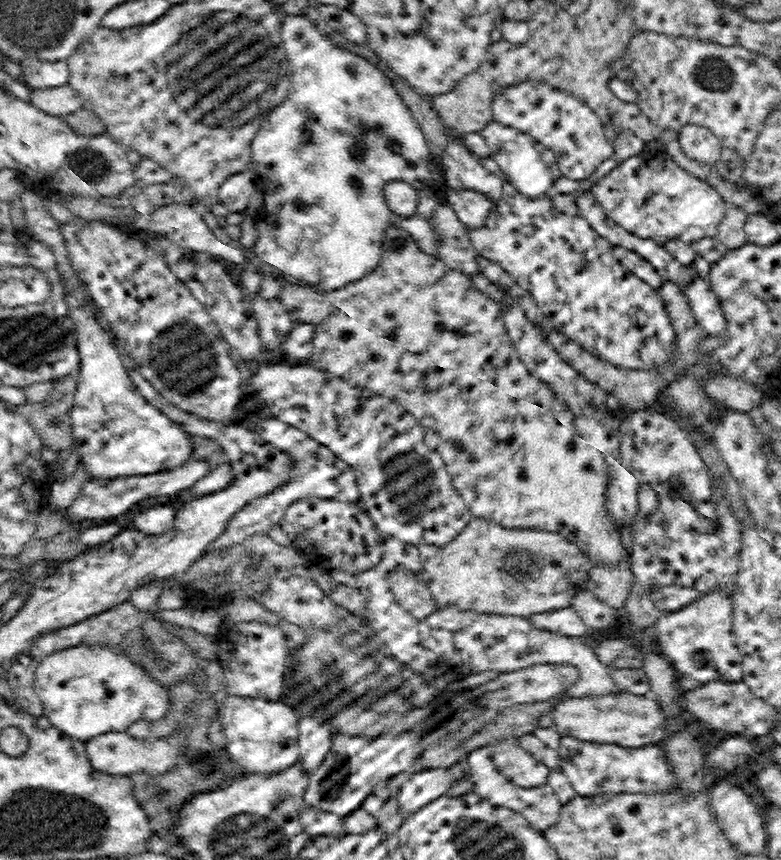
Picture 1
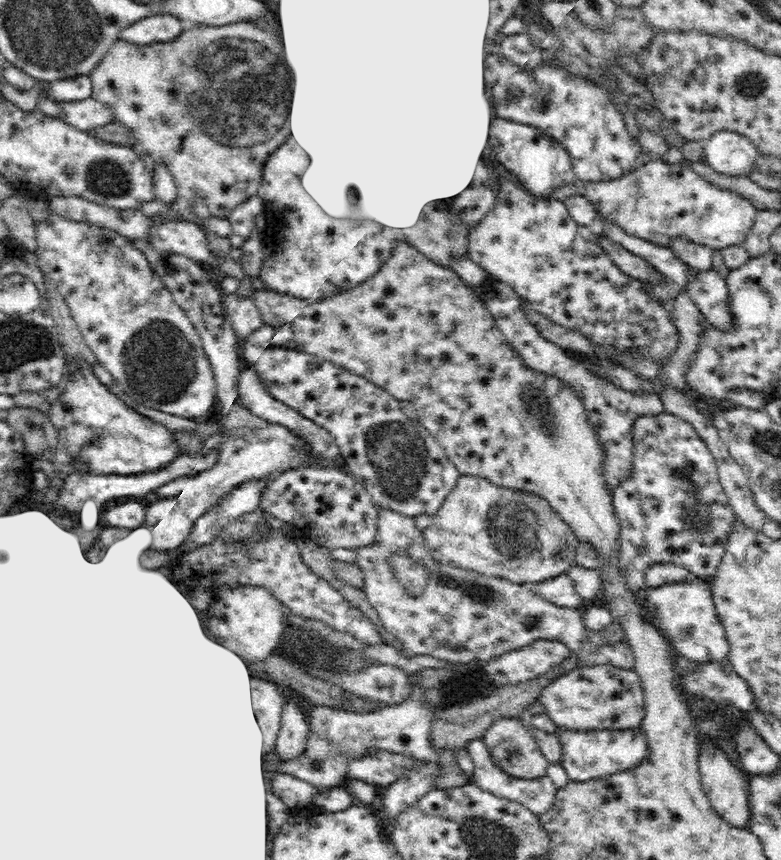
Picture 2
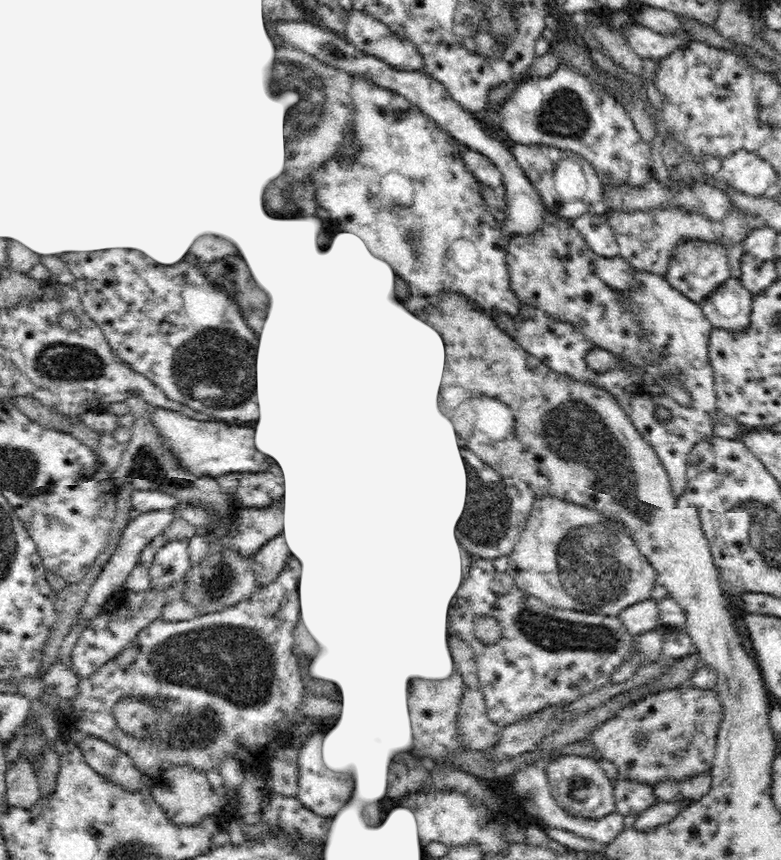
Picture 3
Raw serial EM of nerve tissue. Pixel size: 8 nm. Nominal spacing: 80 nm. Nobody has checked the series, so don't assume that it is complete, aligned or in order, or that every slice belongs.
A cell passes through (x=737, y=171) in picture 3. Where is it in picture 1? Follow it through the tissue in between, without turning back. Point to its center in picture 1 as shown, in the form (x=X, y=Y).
(x=700, y=143)

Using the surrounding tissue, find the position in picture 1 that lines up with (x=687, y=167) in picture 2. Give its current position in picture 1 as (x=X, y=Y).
(x=659, y=158)

